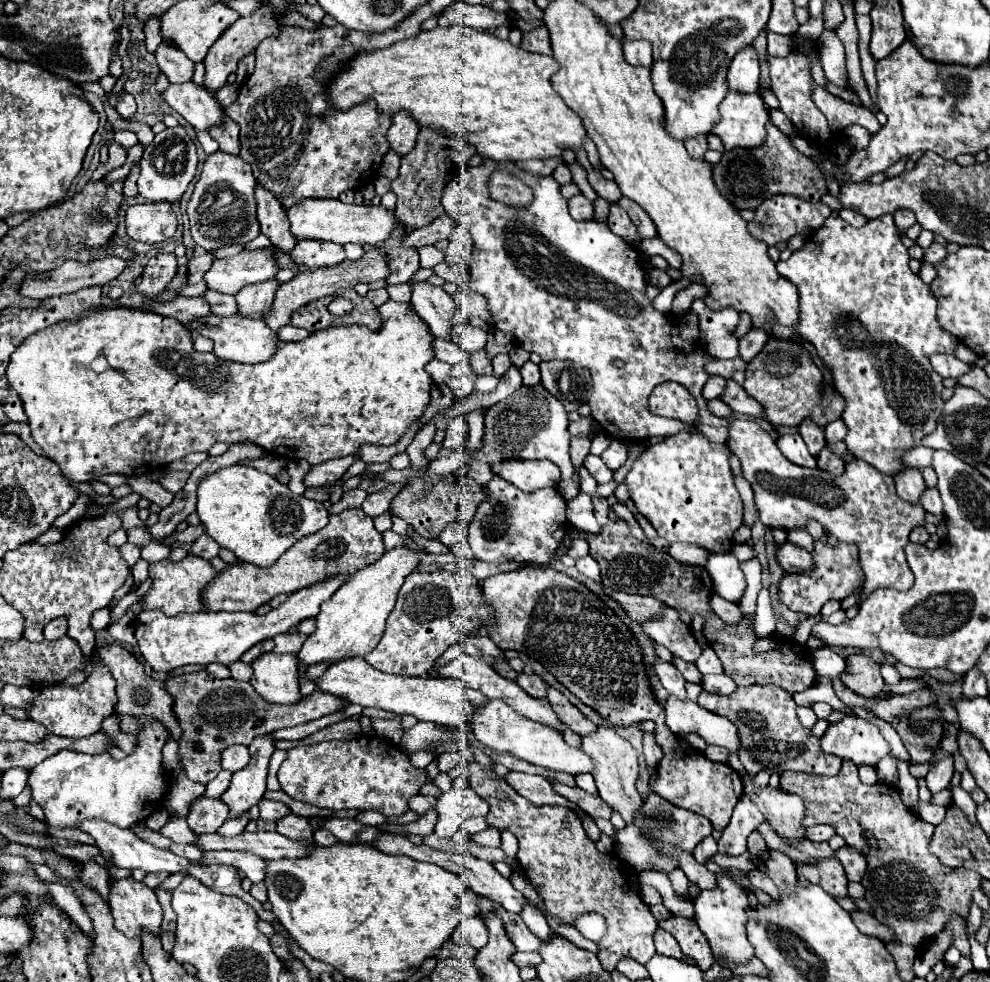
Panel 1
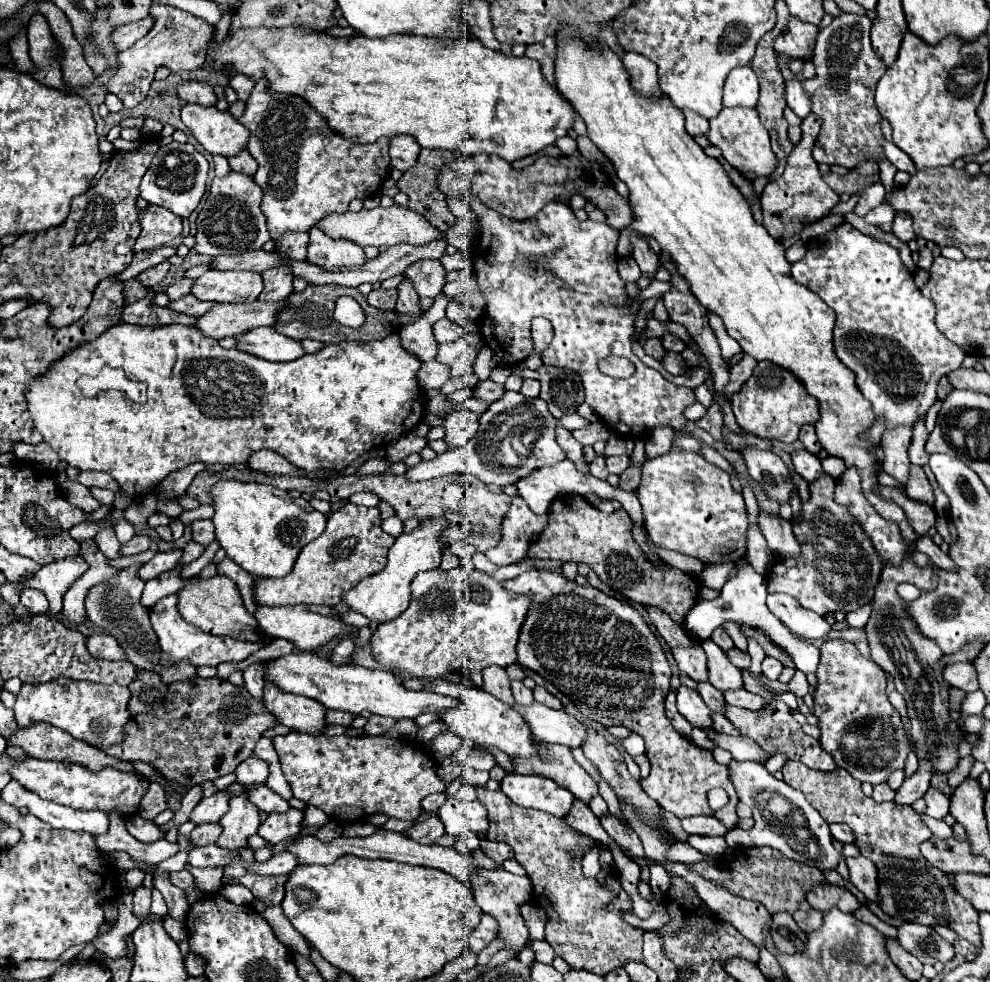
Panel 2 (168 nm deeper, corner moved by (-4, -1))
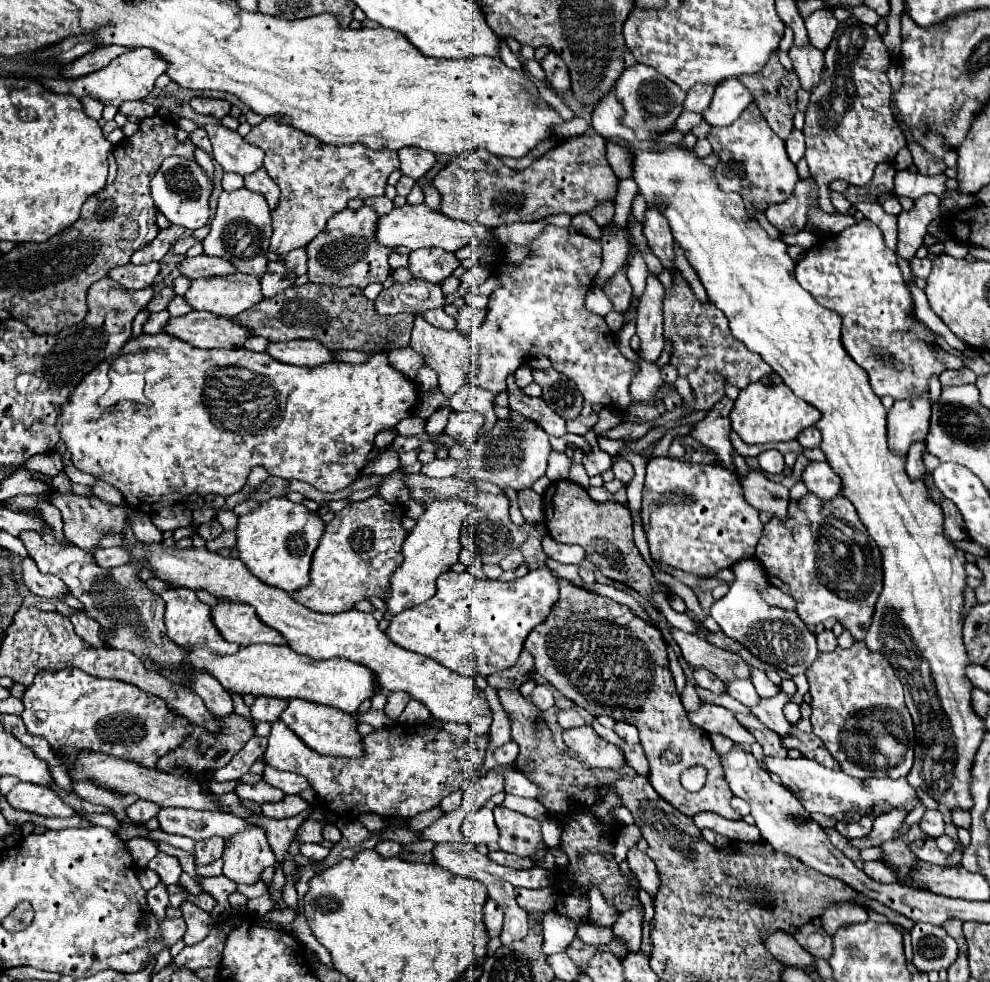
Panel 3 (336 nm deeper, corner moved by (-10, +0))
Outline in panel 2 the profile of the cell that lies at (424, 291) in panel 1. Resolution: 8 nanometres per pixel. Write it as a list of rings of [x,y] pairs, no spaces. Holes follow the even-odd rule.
[[[418,260],[406,270],[406,276],[412,280],[420,298],[436,298],[442,294],[442,286],[446,284],[446,270],[438,260]]]

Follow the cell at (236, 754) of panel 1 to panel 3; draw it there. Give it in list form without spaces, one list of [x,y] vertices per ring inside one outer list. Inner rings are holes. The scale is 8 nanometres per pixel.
[[[264,767],[262,773],[264,781],[268,781],[272,787],[284,791],[286,795],[296,795],[304,789],[310,789],[310,783],[306,783],[306,779],[302,779],[302,775],[294,775],[294,773],[286,773],[286,771],[276,771],[272,767]]]

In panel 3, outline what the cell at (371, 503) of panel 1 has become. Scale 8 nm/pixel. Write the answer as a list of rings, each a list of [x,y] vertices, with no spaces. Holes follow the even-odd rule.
[[[512,411],[510,421],[498,421],[492,431],[478,437],[476,445],[470,447],[472,457],[468,461],[456,461],[456,459],[434,459],[428,465],[422,465],[422,475],[426,477],[452,477],[456,471],[468,467],[472,473],[472,479],[476,481],[490,481],[498,487],[512,487],[516,491],[532,487],[544,473],[548,465],[548,455],[552,451],[552,445],[548,441],[546,431],[542,431],[534,421],[524,419],[520,413]]]

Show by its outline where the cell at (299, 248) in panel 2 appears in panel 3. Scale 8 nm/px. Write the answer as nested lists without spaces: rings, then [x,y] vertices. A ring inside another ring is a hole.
[[[294,249],[284,257],[284,265],[290,267],[290,271],[294,271],[294,275],[298,275],[298,277],[306,273],[306,269],[308,269],[306,261],[308,261],[308,257],[306,257],[304,249]]]

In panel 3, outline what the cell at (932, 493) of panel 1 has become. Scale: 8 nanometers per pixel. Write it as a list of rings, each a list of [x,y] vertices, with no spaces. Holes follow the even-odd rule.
[[[918,441],[910,447],[910,451],[906,453],[906,471],[912,479],[920,479],[926,471],[924,471],[924,463],[922,463],[922,453],[926,449],[924,441]]]

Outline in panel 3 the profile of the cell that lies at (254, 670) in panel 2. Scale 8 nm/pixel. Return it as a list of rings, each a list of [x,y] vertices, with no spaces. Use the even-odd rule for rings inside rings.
[[[256,697],[254,705],[250,707],[254,721],[266,721],[266,723],[274,723],[278,721],[278,715],[282,715],[286,707],[286,701],[282,699],[270,699],[270,697]]]

